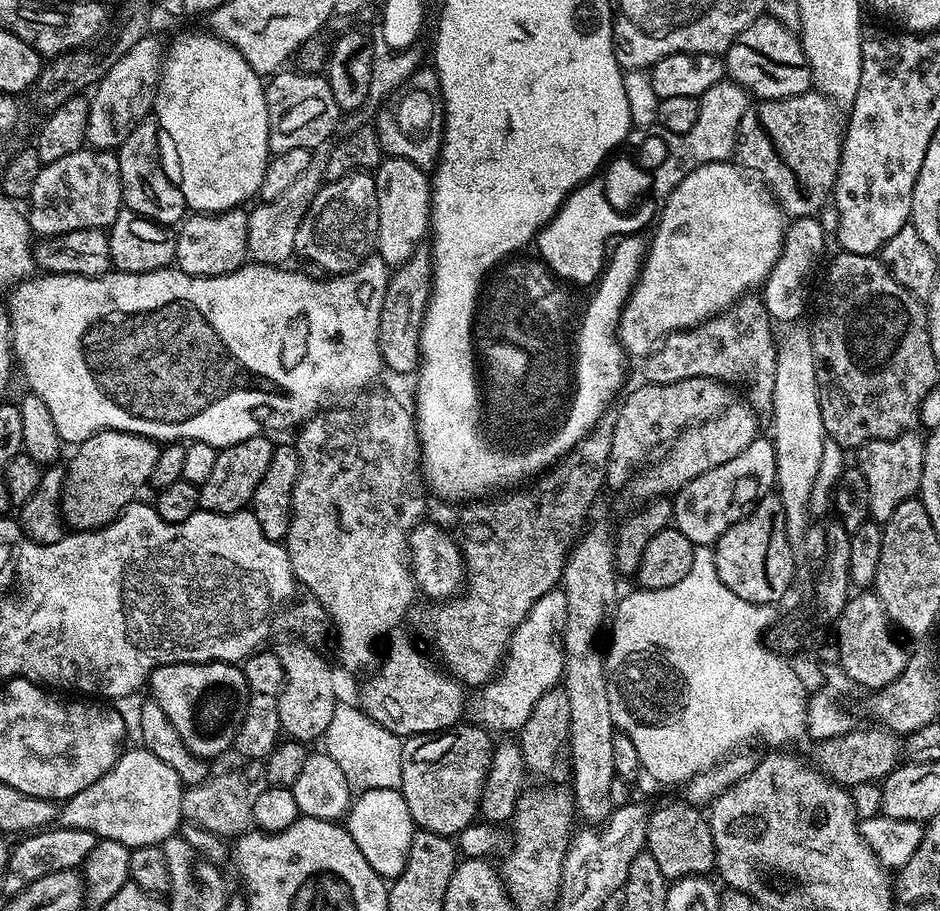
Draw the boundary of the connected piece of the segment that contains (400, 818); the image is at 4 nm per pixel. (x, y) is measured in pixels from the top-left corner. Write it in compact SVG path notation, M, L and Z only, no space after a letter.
M369 788L359 793L349 808L346 827L366 862L370 863L381 879L393 880L400 876L408 860L409 848L415 839L416 827L399 789Z

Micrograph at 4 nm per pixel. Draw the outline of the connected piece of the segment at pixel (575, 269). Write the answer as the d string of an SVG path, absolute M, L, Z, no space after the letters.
M592 176L564 199L554 218L540 229L535 239L542 244L544 264L550 273L558 270L576 280L590 280L606 268L606 262L612 260L606 258L606 250L612 249L608 240L614 238L616 244L616 238L622 234L641 235L634 220L628 220L626 214L618 214L608 206L604 198L604 184L596 184Z

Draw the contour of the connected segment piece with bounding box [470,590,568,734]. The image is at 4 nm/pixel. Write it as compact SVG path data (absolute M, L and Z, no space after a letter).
M553 590L542 594L538 602L526 614L526 618L516 627L510 645L510 655L502 665L496 679L485 684L470 700L470 716L489 733L519 733L520 727L530 718L538 698L551 688L557 687L564 679L564 627L568 617L566 594L563 590Z

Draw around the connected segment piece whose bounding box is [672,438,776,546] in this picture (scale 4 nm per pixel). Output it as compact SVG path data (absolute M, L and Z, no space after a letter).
M757 438L730 462L706 470L694 478L687 486L675 493L672 500L672 519L674 527L686 534L690 542L697 546L712 546L730 526L745 520L756 508L763 496L769 495L776 486L776 455L771 439Z

